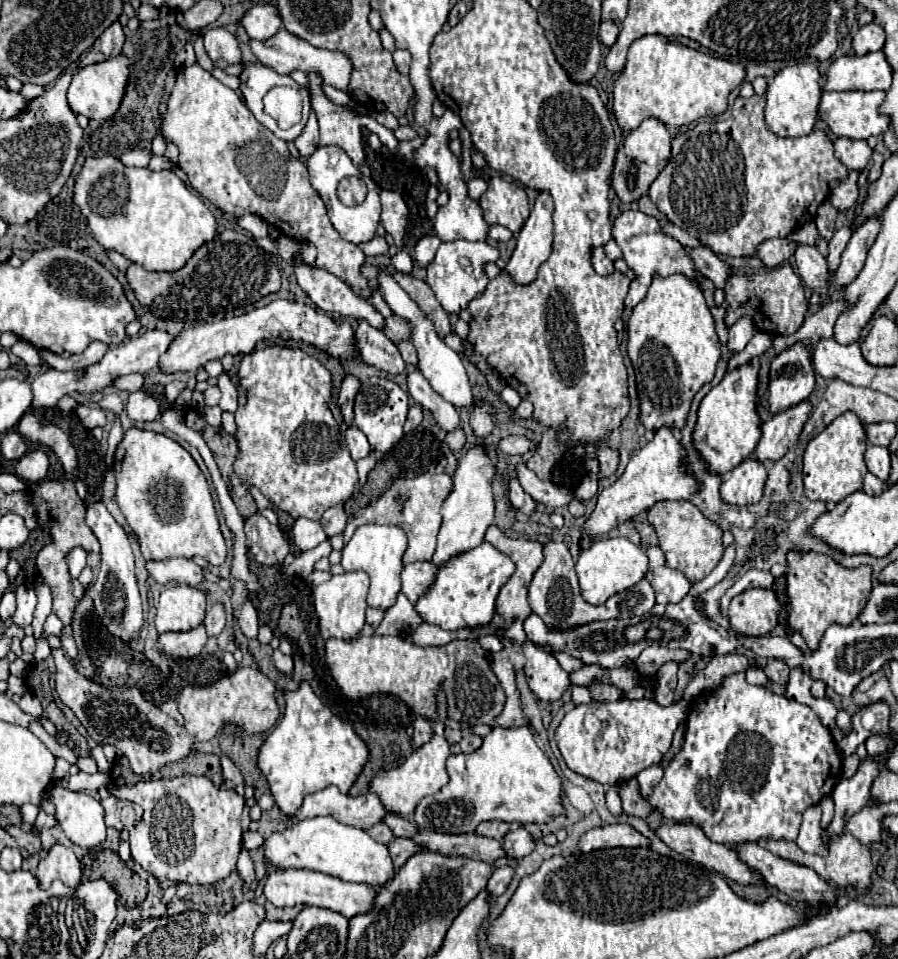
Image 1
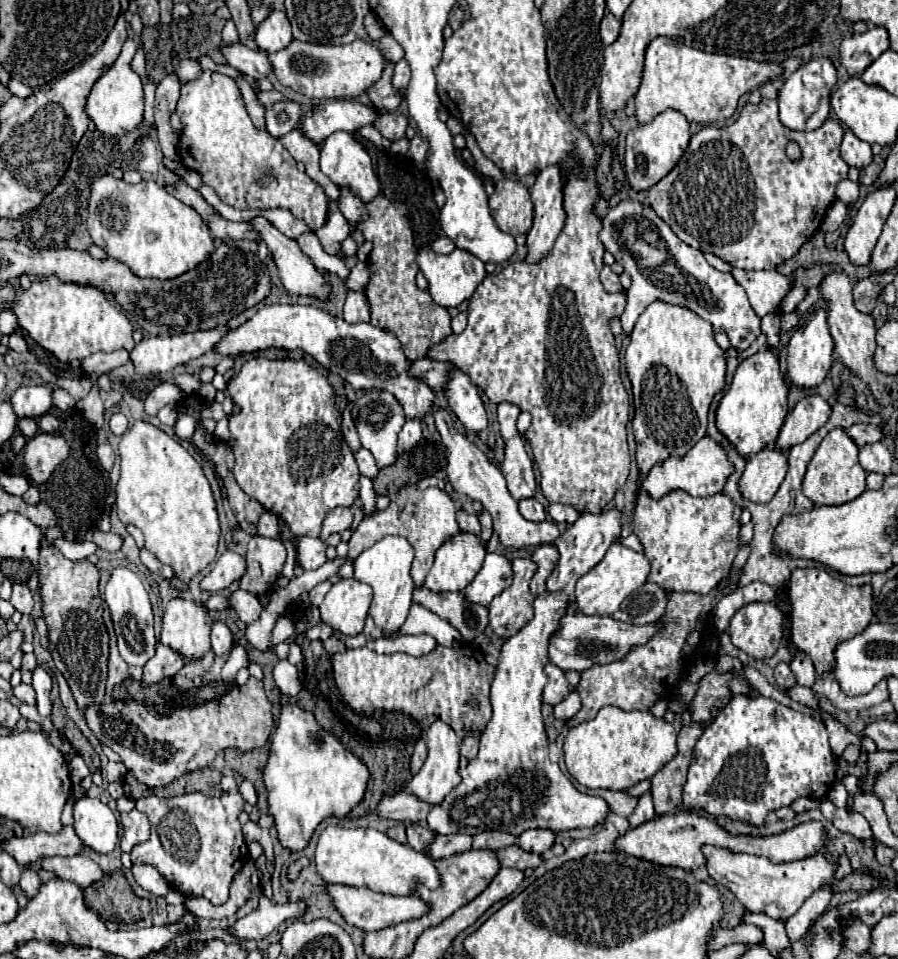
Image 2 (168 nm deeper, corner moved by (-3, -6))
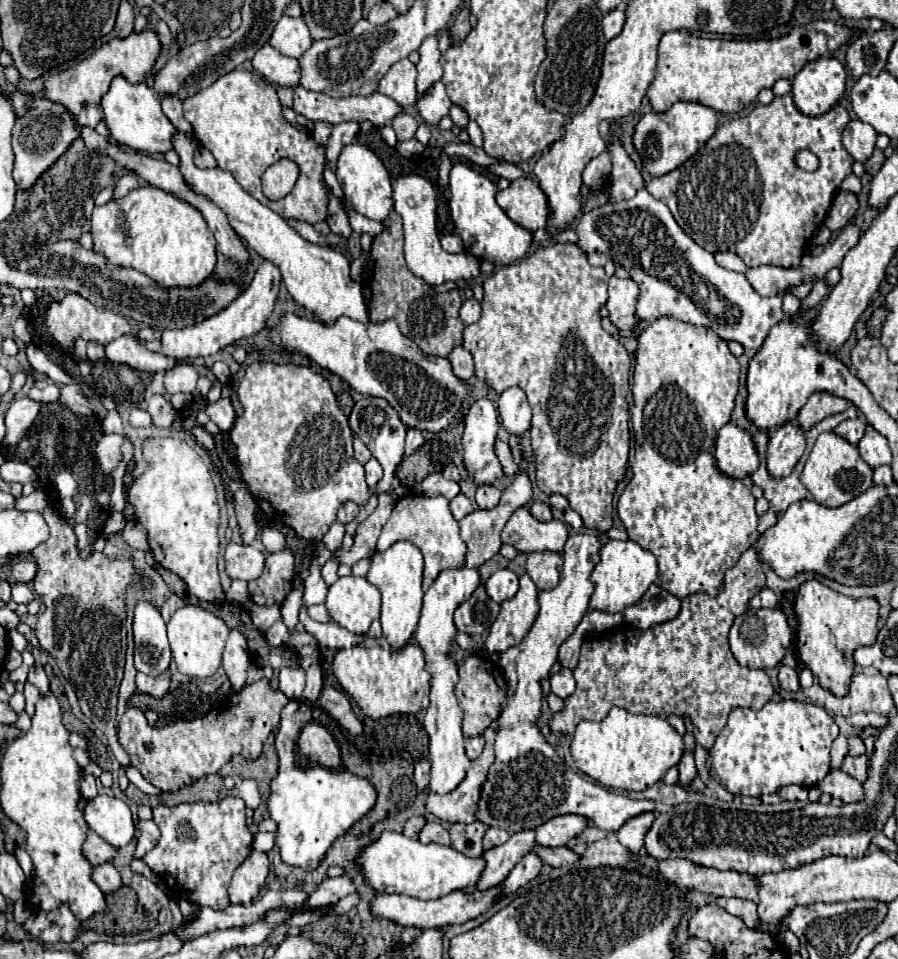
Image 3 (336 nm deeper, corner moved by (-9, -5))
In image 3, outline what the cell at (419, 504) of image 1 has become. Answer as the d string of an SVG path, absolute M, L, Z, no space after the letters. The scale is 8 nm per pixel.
M405 495L401 497L389 521L385 523L379 541L377 541L377 551L389 549L397 541L409 541L415 547L421 549L425 557L425 589L435 581L435 577L445 571L445 569L459 569L465 563L465 543L459 537L459 525L455 517L451 515L449 501L443 495L437 497L427 497L427 495Z

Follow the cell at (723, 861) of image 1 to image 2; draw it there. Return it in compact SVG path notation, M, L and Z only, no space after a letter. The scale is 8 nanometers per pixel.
M701 846L701 852L707 860L705 868L709 872L709 876L729 888L735 898L745 904L745 908L749 912L763 912L775 920L779 918L789 918L793 916L801 904L821 886L821 882L829 880L833 882L833 890L869 890L875 886L875 880L871 876L857 876L851 874L839 882L833 880L833 872L835 866L821 854L807 858L807 860L799 860L799 862L781 862L775 864L769 858L763 856L753 856L753 854L741 854L741 852L733 852L727 848L717 848L717 846Z

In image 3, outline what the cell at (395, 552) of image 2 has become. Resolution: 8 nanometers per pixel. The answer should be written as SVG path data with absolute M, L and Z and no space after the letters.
M399 541L391 549L383 553L375 553L371 563L371 569L367 573L367 581L373 583L383 597L383 607L381 607L381 625L383 625L383 635L391 649L401 649L407 645L407 641L413 637L417 623L419 623L419 611L421 611L421 599L423 599L423 555L415 545L409 541Z

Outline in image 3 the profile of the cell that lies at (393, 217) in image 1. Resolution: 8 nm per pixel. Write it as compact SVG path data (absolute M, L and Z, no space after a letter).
M391 211L389 219L383 221L385 231L375 237L371 253L363 275L363 295L373 323L383 323L383 319L393 319L405 337L411 337L425 355L447 357L457 345L463 343L463 321L459 319L461 297L459 291L435 293L431 285L415 277L403 257L403 227L401 217Z

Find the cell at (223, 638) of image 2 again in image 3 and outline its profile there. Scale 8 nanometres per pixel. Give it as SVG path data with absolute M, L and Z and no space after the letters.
M231 629L225 651L223 651L223 669L235 691L241 691L245 687L249 665L251 663L249 663L247 641L237 629Z

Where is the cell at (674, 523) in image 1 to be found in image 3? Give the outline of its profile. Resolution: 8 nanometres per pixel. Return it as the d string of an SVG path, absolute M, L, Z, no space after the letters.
M661 317L641 331L635 357L631 425L637 439L637 451L631 463L631 481L617 501L617 513L629 539L657 557L659 579L655 583L659 587L679 599L693 593L715 597L725 571L739 561L743 551L755 545L755 537L759 535L751 475L733 479L715 467L715 437L717 431L729 423L735 407L739 391L739 361L713 329L687 325L673 317Z

